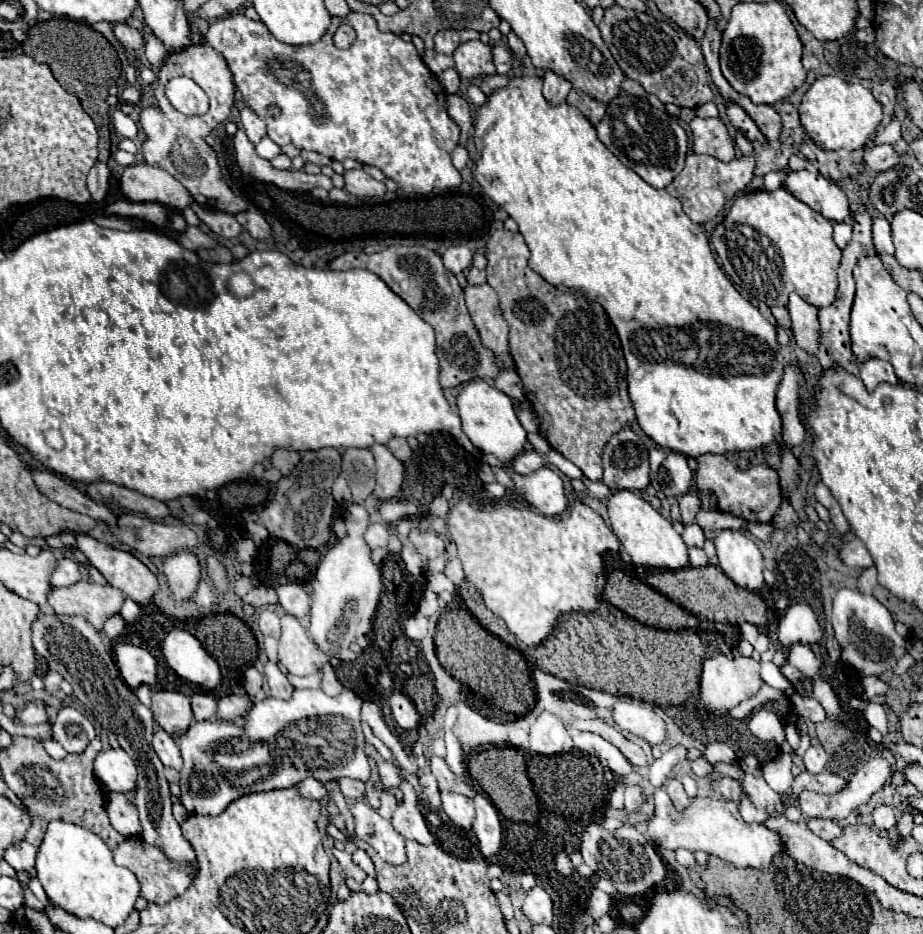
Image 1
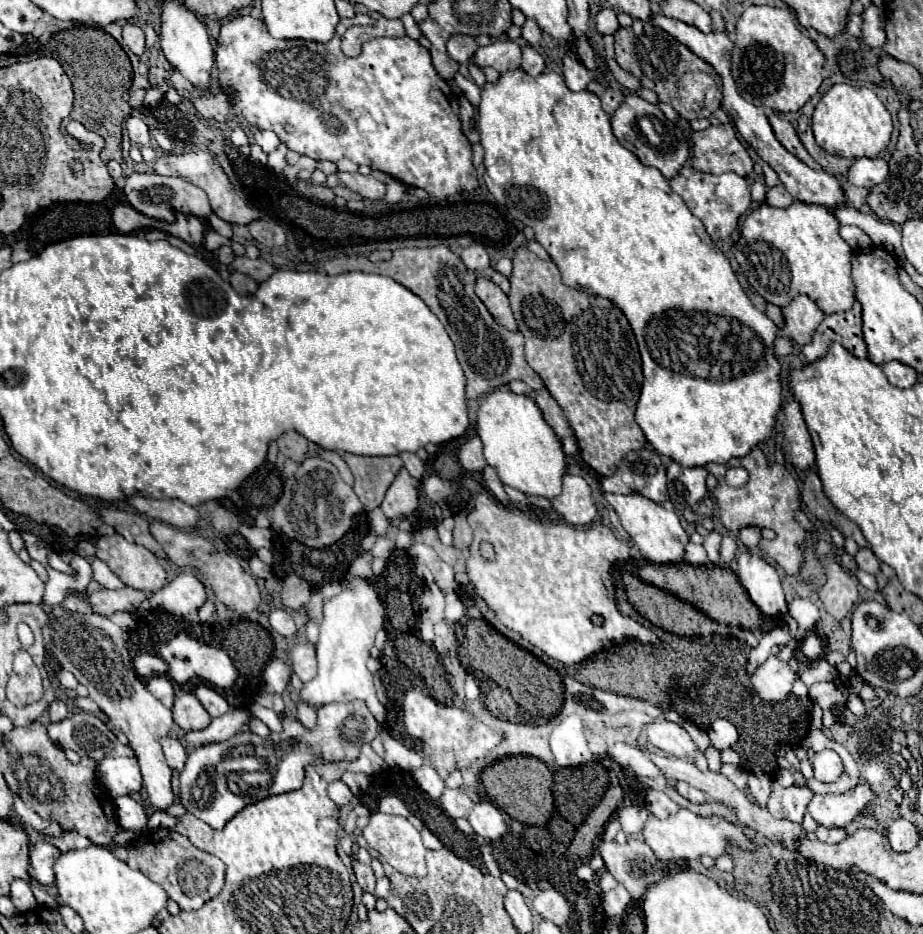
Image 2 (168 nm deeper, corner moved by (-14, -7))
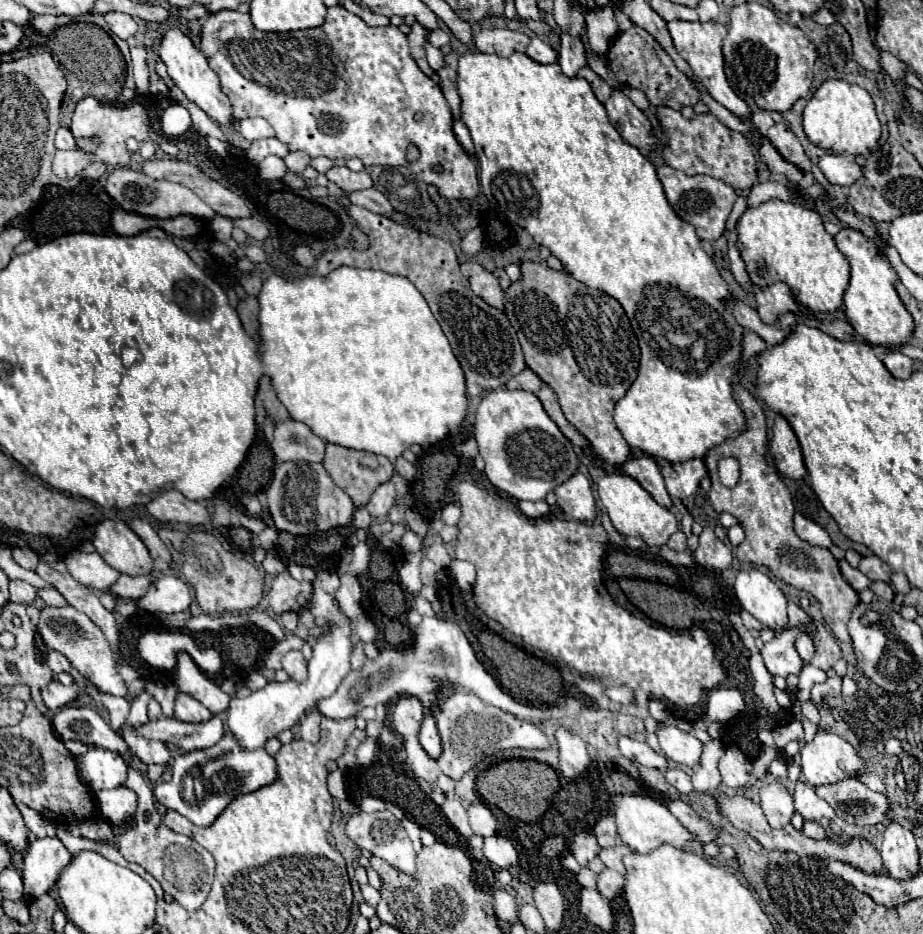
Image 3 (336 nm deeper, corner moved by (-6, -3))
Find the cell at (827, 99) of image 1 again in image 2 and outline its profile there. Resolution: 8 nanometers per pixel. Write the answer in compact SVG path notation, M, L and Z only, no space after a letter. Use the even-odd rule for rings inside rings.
M834 84L816 104L812 116L812 132L818 146L828 154L844 158L874 158L890 142L892 118L874 90L866 86L854 88L850 84Z

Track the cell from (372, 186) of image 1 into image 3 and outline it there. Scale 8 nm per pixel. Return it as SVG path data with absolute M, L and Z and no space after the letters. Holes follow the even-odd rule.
M346 166L342 168L332 168L326 172L326 178L330 182L334 182L336 186L340 186L344 192L352 192L352 190L366 190L372 188L372 178L368 176L368 172L352 172Z

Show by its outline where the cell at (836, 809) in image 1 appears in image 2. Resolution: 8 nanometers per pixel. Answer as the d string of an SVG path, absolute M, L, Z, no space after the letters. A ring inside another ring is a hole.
M858 784L856 788L838 796L814 794L814 798L808 804L808 812L820 826L844 828L858 816L858 812L868 804L872 796L874 792L864 784Z

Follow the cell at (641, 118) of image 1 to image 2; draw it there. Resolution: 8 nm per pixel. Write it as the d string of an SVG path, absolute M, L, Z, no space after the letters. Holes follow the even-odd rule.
M628 94L620 108L612 114L612 130L624 148L634 152L646 166L658 168L664 178L676 176L690 156L690 142L686 134L670 122L656 104L650 104L636 94Z

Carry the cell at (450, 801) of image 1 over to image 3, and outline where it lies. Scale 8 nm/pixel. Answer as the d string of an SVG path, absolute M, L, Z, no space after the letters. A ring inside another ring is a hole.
M482 802L472 804L468 808L468 818L470 818L470 826L472 826L474 834L480 834L484 838L496 834L498 820L486 804L482 804Z

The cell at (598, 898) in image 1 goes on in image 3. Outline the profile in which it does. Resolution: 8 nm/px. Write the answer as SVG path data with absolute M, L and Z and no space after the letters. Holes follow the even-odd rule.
M604 870L598 874L598 892L606 898L612 900L620 890L624 888L624 876L616 874L614 870Z

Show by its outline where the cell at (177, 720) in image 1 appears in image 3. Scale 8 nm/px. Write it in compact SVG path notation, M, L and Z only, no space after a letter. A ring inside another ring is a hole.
M182 692L176 694L176 706L174 706L174 718L180 722L204 722L212 718L212 712L202 706L192 696L184 696Z

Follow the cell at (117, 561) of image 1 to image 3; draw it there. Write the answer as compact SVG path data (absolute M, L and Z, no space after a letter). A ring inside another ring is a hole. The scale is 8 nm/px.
M100 522L94 530L94 546L102 560L120 574L142 576L152 572L148 548L124 522Z

